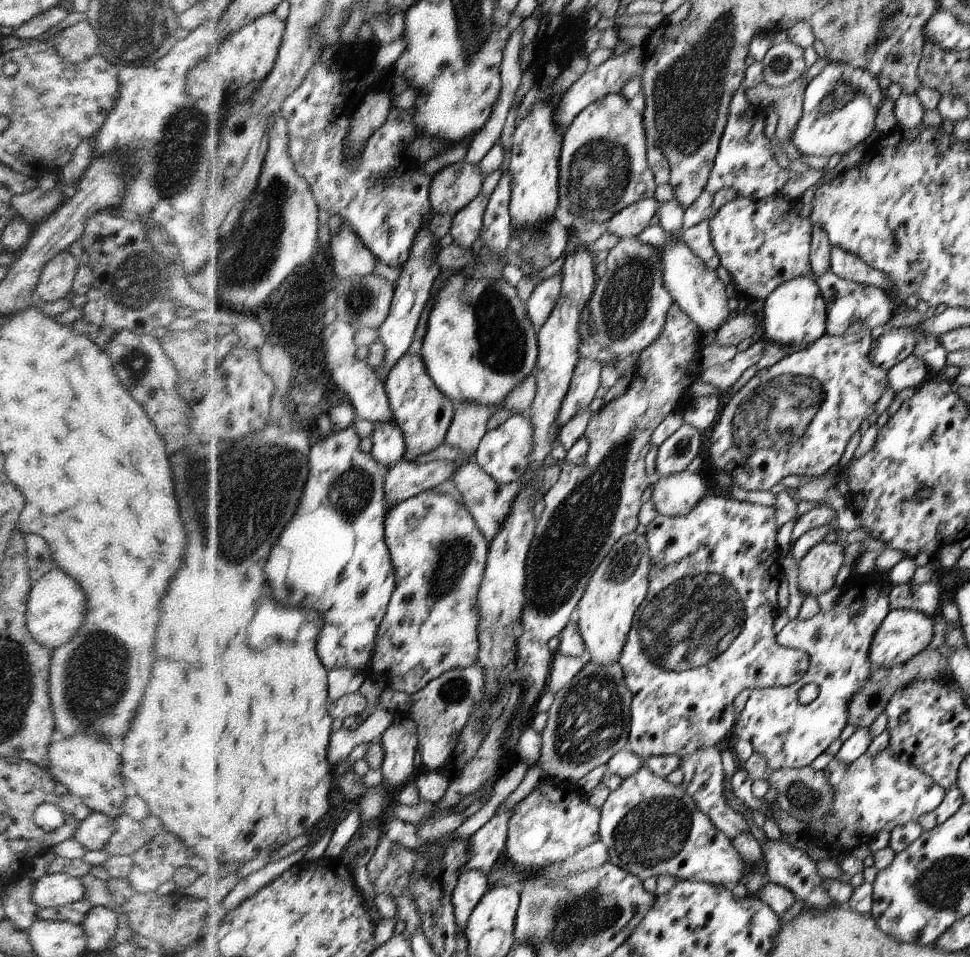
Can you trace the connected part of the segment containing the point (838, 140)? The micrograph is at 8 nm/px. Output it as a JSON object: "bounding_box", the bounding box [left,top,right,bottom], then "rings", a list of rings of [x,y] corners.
{"bounding_box":[791,61,882,156],"rings":[[[830,61],[808,84],[803,96],[803,115],[791,141],[802,155],[844,156],[862,142],[867,143],[876,130],[876,114],[882,104],[882,90],[873,74],[854,64]]]}

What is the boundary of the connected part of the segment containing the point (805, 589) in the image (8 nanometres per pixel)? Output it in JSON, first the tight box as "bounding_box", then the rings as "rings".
{"bounding_box":[798,542,842,597],"rings":[[[819,542],[799,560],[798,588],[802,596],[814,597],[832,590],[842,568],[842,548],[837,543]]]}

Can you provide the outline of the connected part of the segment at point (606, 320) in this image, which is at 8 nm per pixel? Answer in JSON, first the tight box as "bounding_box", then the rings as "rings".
{"bounding_box":[587,237,674,358],"rings":[[[637,237],[620,239],[620,242],[610,249],[607,256],[606,273],[598,278],[595,284],[595,291],[587,302],[590,324],[594,333],[593,341],[601,348],[608,346],[617,358],[628,355],[638,355],[645,349],[656,343],[665,330],[668,312],[674,302],[671,293],[663,283],[663,264],[661,253],[655,246],[640,242]]]}

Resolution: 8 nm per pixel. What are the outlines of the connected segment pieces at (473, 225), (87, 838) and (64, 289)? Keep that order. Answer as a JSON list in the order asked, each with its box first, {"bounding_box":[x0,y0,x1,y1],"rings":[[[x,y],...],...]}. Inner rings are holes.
[{"bounding_box":[451,193,489,248],"rings":[[[480,193],[467,207],[456,213],[451,231],[456,244],[472,248],[474,240],[481,236],[480,231],[488,201],[489,196]]]},{"bounding_box":[74,812,117,850],"rings":[[[92,812],[79,827],[76,827],[74,838],[88,850],[103,850],[105,842],[116,832],[117,821],[102,813]]]},{"bounding_box":[36,252,82,304],"rings":[[[68,252],[57,254],[42,269],[36,285],[36,297],[40,304],[54,302],[71,296],[71,288],[77,270],[82,263]]]}]

